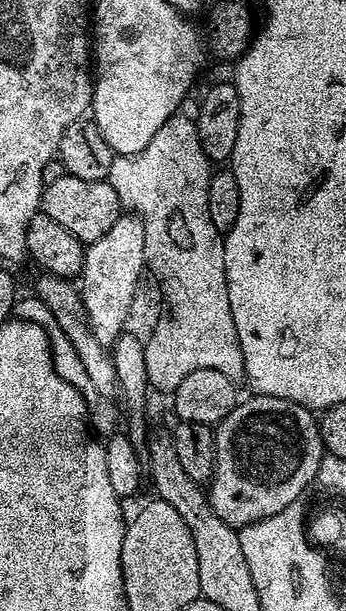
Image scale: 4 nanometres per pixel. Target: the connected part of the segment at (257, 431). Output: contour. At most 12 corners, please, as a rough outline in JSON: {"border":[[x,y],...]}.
{"border":[[248,395],[214,425],[206,489],[238,530],[315,484],[310,408]]}

